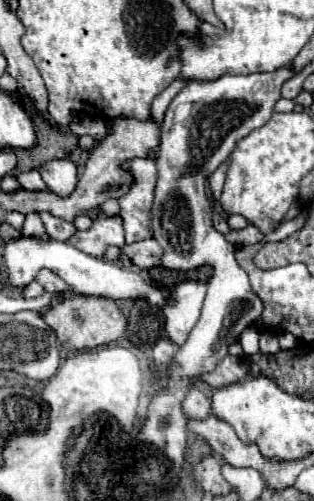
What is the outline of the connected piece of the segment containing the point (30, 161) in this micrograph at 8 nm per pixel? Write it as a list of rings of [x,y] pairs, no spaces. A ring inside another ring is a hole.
[[[36,113],[34,125],[36,125],[36,133],[38,133],[38,145],[28,151],[16,149],[16,155],[18,155],[16,173],[38,169],[40,165],[48,163],[50,159],[62,159],[62,157],[70,155],[74,149],[78,149],[80,137],[74,135],[68,127],[60,127],[60,125],[52,123],[42,113]]]

